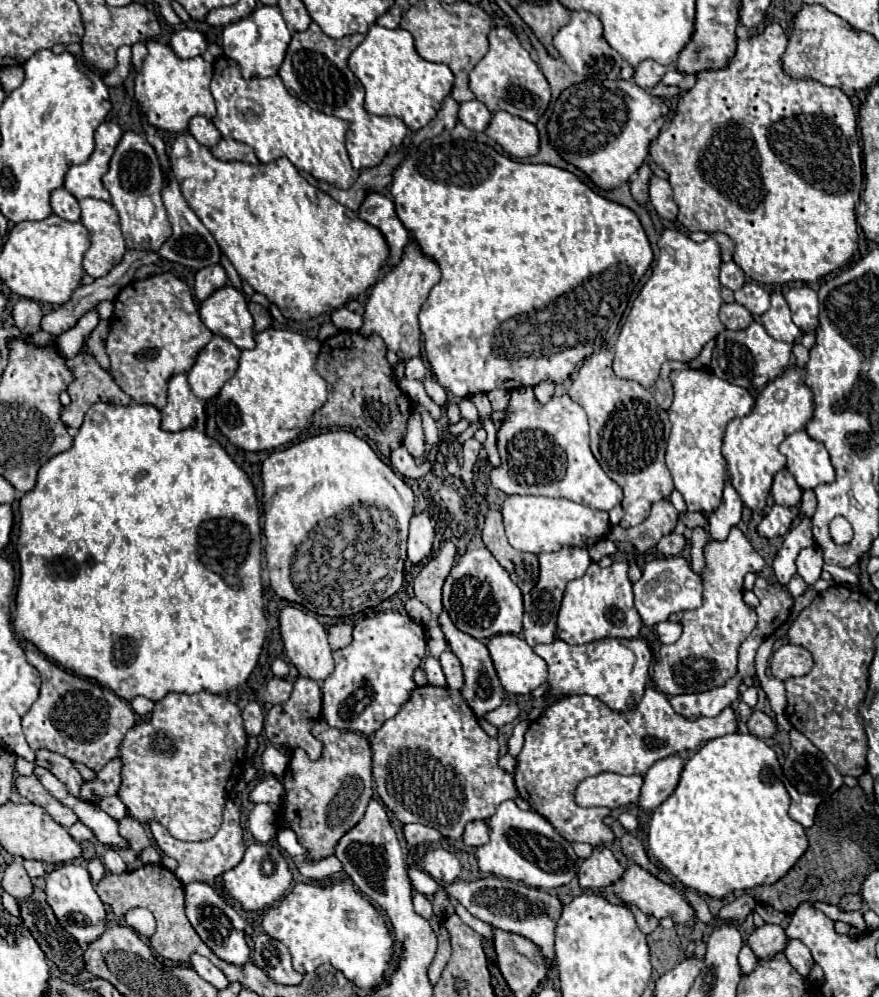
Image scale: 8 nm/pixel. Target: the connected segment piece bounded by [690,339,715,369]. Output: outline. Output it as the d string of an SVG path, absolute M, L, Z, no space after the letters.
M713 339L704 346L701 354L696 359L690 361L690 368L706 369L710 365L712 351L714 347L715 347L715 340Z

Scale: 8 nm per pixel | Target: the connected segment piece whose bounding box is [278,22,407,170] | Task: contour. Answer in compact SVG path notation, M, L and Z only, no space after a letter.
M311 22L305 32L295 32L289 42L289 52L278 70L285 88L313 110L323 114L331 114L347 120L351 126L347 130L347 152L355 170L365 170L377 166L385 154L393 146L401 146L401 140L407 134L407 128L397 118L381 118L373 116L363 108L363 84L355 78L355 74L347 66L347 58L361 44L363 34L351 34L345 38L329 38L321 32L321 28Z

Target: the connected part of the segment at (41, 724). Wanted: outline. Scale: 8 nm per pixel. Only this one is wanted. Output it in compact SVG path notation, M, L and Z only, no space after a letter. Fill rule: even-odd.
M27 650L27 662L41 674L41 692L31 710L23 716L23 734L33 750L53 750L69 760L81 762L99 772L109 760L119 756L119 744L135 724L135 714L127 702L113 692L99 688L89 680L81 680L47 660L37 650Z

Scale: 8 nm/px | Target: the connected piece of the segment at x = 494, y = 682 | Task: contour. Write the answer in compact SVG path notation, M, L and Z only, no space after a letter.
M443 608L443 612L441 612L441 616L437 618L437 622L439 622L441 630L443 630L443 636L445 636L445 640L447 640L449 650L459 658L459 662L461 662L461 666L463 666L465 686L463 686L461 694L463 694L463 698L467 700L467 704L471 706L471 710L475 712L475 716L477 716L477 718L483 718L489 710L495 710L497 706L501 706L501 702L503 702L503 698L505 698L505 690L503 690L503 686L499 684L499 678L497 678L497 672L495 672L495 668L493 668L489 650L487 650L487 646L485 646L483 642L479 642L477 638L461 632L461 630L457 630L455 624L451 622L451 618L449 618L449 614L447 614L445 608Z

